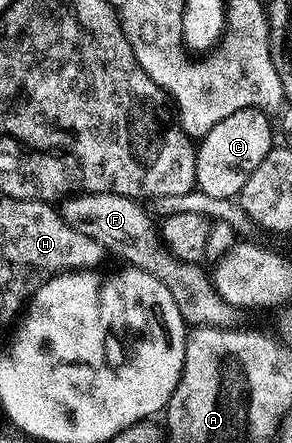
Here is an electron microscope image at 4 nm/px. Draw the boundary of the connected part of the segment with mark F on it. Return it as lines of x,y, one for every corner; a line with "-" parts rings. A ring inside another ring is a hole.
87,192
85,194
75,194
65,197
60,204
60,215
65,224
72,226
72,230
76,230
80,234
92,238
109,255
111,252
112,255
119,256
122,262
125,262
127,265
142,268
148,274
152,274
166,283
187,325
205,326
208,328
219,328
229,325
233,321
230,319
236,316
236,309
218,297
211,279
207,276
207,273
205,276
201,272
201,267
198,264
184,264
174,260
169,251
164,249
159,233
156,231
156,224
150,221
151,213
149,211
146,213
142,208
145,207
130,196
121,196
120,194
112,194
111,192

